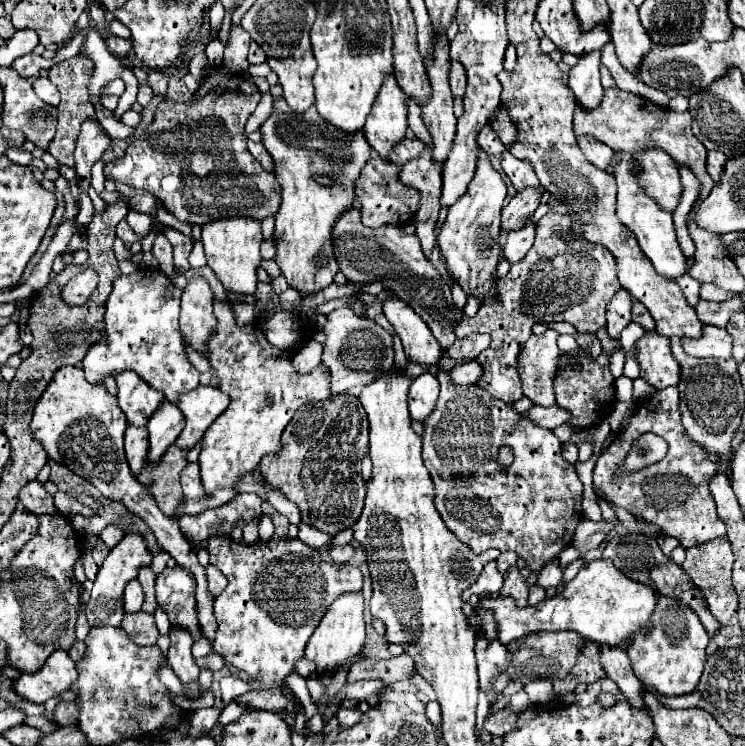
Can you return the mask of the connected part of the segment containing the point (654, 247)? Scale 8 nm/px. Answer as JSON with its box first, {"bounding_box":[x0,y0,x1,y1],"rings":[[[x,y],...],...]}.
{"bounding_box":[613,153,687,279],"rings":[[[619,153],[619,161],[613,169],[613,175],[617,179],[617,217],[623,225],[627,225],[637,241],[639,241],[639,247],[643,249],[643,253],[649,257],[649,261],[653,263],[655,271],[667,279],[677,279],[681,277],[683,273],[687,273],[687,259],[683,257],[681,249],[679,249],[679,243],[675,239],[675,229],[673,229],[673,217],[671,213],[663,211],[645,191],[643,187],[639,185],[637,181],[637,175],[639,175],[639,165],[633,163],[633,157],[627,155],[627,153]]]}

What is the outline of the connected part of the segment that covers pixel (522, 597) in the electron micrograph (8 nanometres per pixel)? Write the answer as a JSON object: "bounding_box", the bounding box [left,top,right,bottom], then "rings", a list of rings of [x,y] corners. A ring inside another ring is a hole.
{"bounding_box":[501,567,529,607],"rings":[[[511,567],[505,575],[505,583],[501,587],[501,597],[513,597],[517,607],[527,607],[527,595],[529,595],[529,589],[527,589],[525,579],[521,577],[517,567]]]}

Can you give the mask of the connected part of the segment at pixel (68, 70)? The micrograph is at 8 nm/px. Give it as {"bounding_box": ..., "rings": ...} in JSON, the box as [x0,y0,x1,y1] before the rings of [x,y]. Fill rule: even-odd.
{"bounding_box":[49,55,95,167],"rings":[[[76,55],[73,59],[67,59],[55,67],[49,69],[49,79],[57,85],[57,89],[61,91],[61,103],[57,107],[59,111],[59,123],[57,123],[57,133],[55,133],[55,139],[51,141],[49,145],[49,153],[61,163],[61,165],[69,165],[73,167],[75,165],[75,157],[73,157],[73,151],[75,151],[75,139],[79,135],[79,129],[81,129],[81,123],[87,121],[89,117],[95,117],[95,109],[93,105],[89,103],[89,95],[87,95],[87,81],[94,70],[93,62],[81,55]]]}

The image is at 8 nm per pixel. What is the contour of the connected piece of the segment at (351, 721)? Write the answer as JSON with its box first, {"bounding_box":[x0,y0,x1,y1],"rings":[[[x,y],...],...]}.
{"bounding_box":[337,707,361,729],"rings":[[[355,707],[355,709],[341,709],[339,715],[337,715],[337,721],[339,721],[339,729],[347,729],[347,727],[353,727],[355,723],[359,723],[361,719],[361,711]]]}

